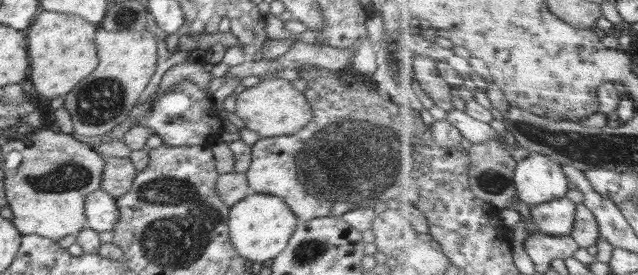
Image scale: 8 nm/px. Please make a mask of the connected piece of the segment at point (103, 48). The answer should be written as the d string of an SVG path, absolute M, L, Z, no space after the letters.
M98 28L95 35L100 63L85 80L66 94L62 106L71 115L73 130L83 136L101 136L117 124L125 122L141 92L147 88L155 74L157 39L147 31L111 32Z

